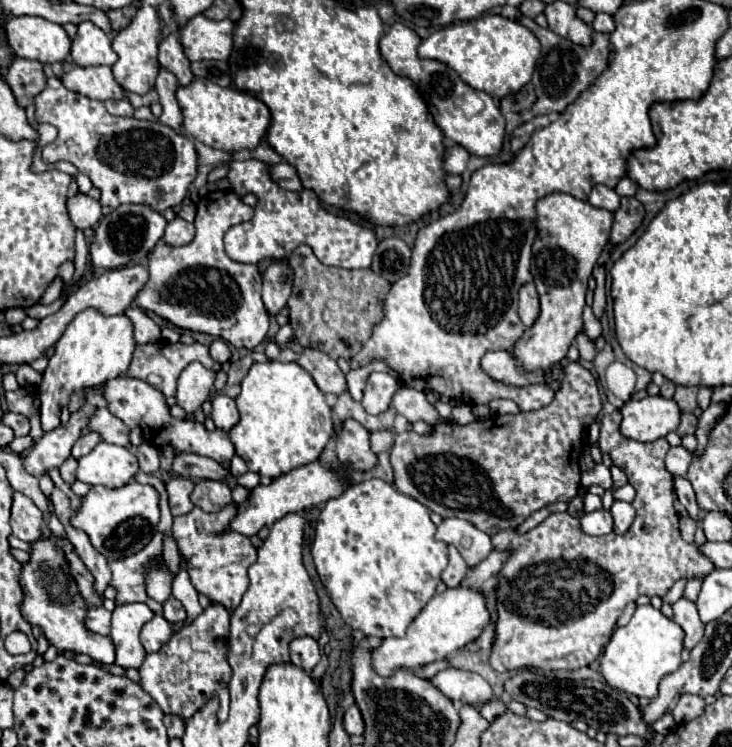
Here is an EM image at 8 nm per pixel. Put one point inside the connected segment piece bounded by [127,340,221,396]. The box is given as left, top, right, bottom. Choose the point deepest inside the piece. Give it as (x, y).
(160, 364)

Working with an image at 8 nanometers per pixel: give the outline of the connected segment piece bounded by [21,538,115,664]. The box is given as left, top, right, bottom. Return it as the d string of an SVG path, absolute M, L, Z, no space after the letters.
M39 538L33 542L33 552L31 560L23 566L21 574L21 584L25 592L25 600L21 604L21 612L27 622L41 626L43 634L47 640L59 650L75 650L79 654L87 654L93 660L99 662L115 662L115 646L109 636L99 636L85 626L85 614L87 614L87 604L81 598L77 584L73 582L71 574L65 570L67 560L65 556L55 548L53 540L49 538Z

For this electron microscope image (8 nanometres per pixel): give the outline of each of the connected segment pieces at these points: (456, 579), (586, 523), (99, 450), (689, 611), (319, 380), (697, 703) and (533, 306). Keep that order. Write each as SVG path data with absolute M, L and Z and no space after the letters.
M449 546L449 564L441 574L441 580L445 582L445 586L447 588L457 588L461 584L461 580L465 578L467 570L469 570L469 566L465 564L465 560L457 552L457 548Z
M595 510L581 518L581 530L591 536L603 536L613 532L613 518L609 510Z
M99 442L87 456L79 458L77 480L113 490L129 484L137 472L137 458L129 452L129 448Z
M685 596L679 598L675 604L673 604L673 620L685 630L685 640L683 640L683 646L685 648L695 648L699 644L699 640L703 638L703 630L705 630L705 624L701 622L699 614L697 614L697 608L695 608L695 602L687 600Z
M303 348L303 352L295 356L295 364L303 366L305 370L311 372L311 376L321 392L341 394L347 388L345 374L339 370L337 362L331 356L323 354L321 350Z
M683 694L671 714L675 716L677 724L683 724L683 722L689 722L689 720L697 718L699 714L703 714L703 708L705 708L705 700L701 696Z
M525 284L519 292L519 316L527 328L533 326L539 316L539 294L533 284Z

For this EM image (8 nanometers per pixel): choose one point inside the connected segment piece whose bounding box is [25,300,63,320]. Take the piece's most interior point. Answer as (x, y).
(38, 311)

